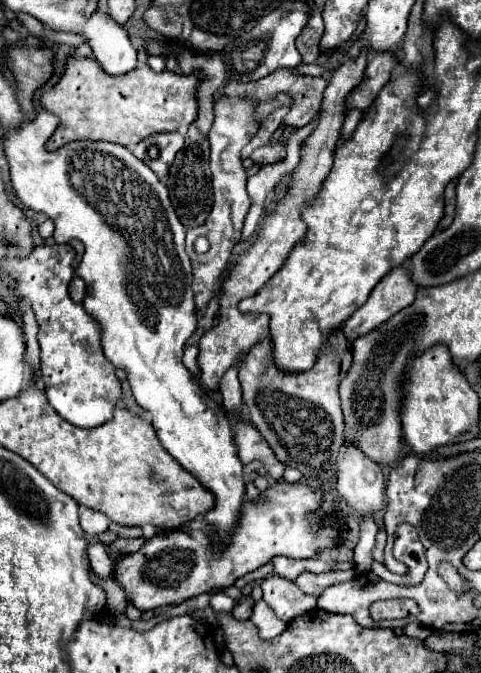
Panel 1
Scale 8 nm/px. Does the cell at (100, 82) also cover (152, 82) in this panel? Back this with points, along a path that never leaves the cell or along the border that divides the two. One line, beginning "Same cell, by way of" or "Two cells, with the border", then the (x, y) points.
Same cell, by way of (126, 82)

